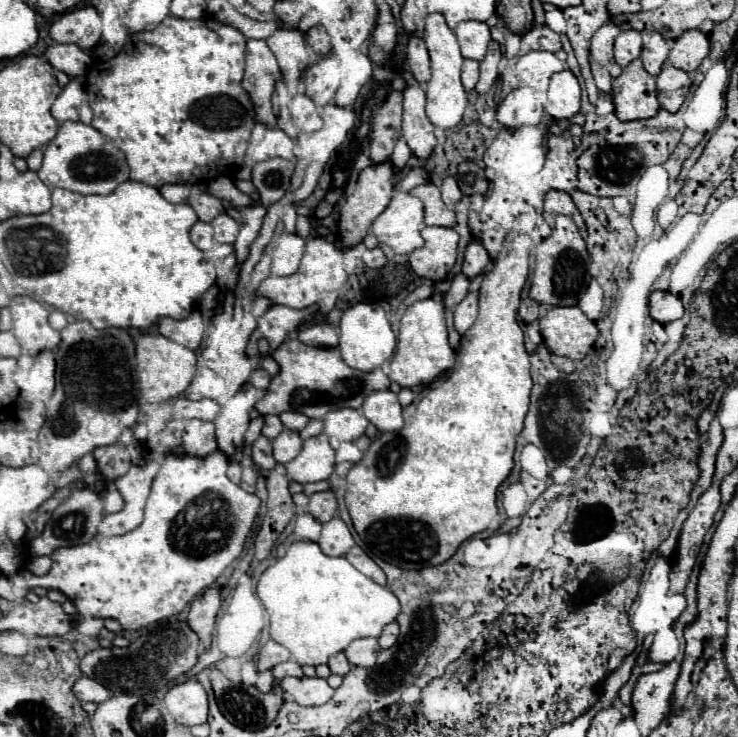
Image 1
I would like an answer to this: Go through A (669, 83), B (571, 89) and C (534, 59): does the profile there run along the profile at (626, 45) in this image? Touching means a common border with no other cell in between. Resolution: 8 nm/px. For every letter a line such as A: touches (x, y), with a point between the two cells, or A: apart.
A: apart
B: apart
C: apart

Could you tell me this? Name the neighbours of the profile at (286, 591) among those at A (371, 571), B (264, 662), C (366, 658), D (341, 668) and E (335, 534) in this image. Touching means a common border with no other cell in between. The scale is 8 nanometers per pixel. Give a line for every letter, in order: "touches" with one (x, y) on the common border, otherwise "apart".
A: touches (363, 573)
B: touches (282, 645)
C: touches (358, 638)
D: touches (333, 655)
E: touches (328, 554)

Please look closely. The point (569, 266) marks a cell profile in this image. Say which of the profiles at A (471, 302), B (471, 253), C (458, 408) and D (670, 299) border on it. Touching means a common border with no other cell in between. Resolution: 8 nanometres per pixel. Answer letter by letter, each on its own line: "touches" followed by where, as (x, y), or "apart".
A: apart
B: apart
C: touches (530, 272)
D: apart

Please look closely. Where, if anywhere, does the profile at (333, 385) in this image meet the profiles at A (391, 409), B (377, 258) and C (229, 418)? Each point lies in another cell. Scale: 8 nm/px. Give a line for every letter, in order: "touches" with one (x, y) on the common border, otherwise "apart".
A: touches (372, 392)
B: apart
C: touches (260, 398)

